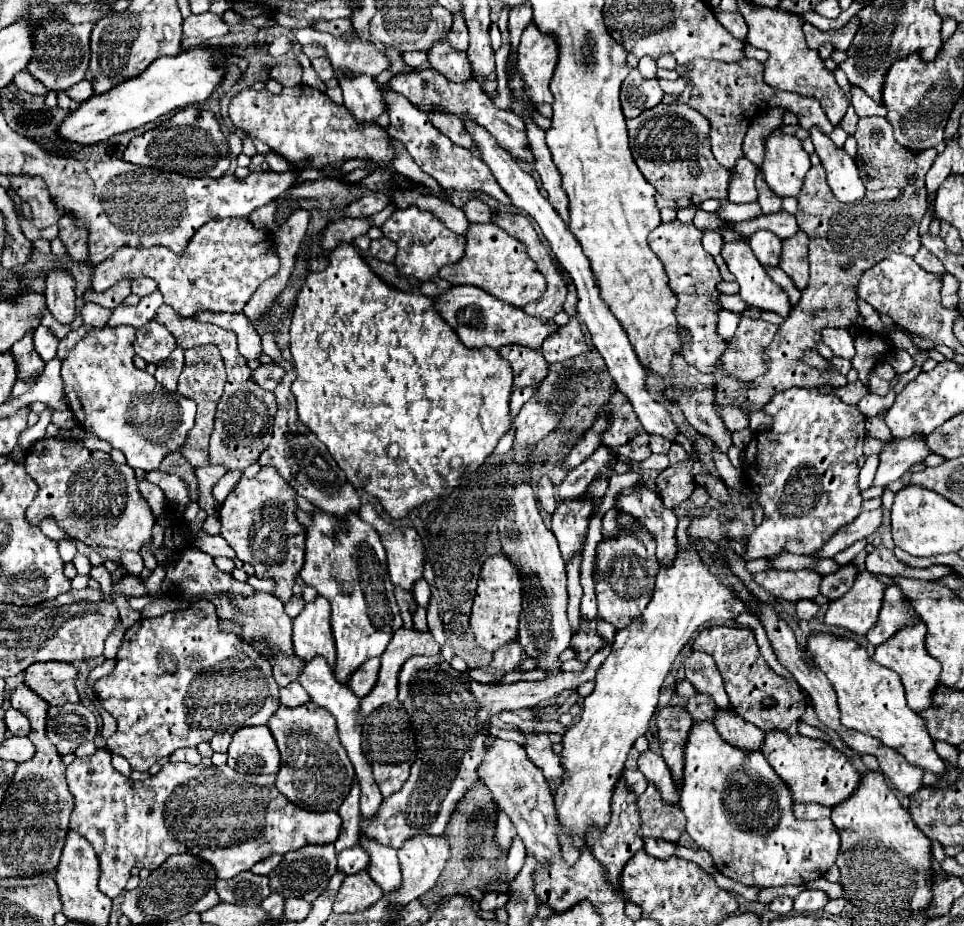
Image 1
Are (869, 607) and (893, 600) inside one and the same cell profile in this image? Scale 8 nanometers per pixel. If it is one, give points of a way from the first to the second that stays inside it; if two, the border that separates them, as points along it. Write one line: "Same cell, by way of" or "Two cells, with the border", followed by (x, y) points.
Two cells, with the border (866, 636), (867, 632), (869, 632), (869, 630), (877, 623), (885, 590)

